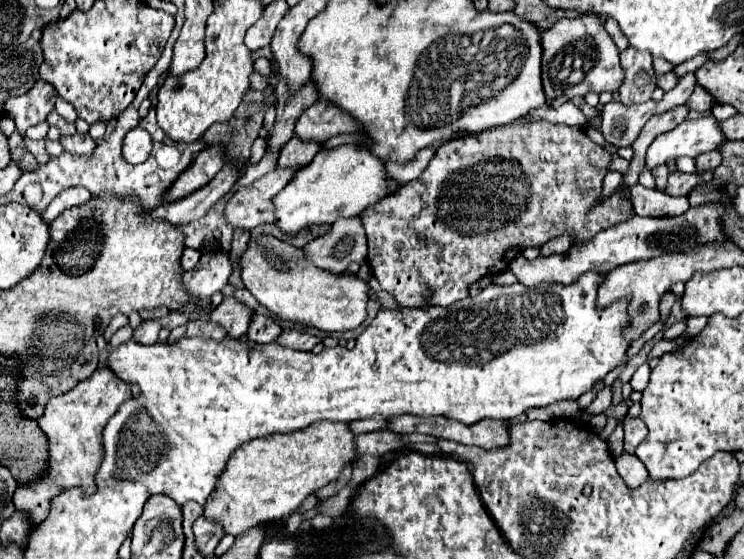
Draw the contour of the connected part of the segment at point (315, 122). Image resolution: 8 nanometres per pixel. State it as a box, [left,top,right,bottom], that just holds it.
[294,100,358,142]

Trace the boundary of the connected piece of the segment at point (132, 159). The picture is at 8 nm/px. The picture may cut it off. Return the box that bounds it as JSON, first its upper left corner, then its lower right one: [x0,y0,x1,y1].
[122,126,152,164]

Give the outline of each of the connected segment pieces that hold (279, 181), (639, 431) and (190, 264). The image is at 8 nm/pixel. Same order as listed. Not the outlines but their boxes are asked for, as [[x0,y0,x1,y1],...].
[[224,170,292,230],[622,416,648,454],[180,248,202,270]]

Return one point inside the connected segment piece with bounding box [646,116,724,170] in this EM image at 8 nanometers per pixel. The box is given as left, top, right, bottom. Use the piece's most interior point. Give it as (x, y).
(692, 137)

